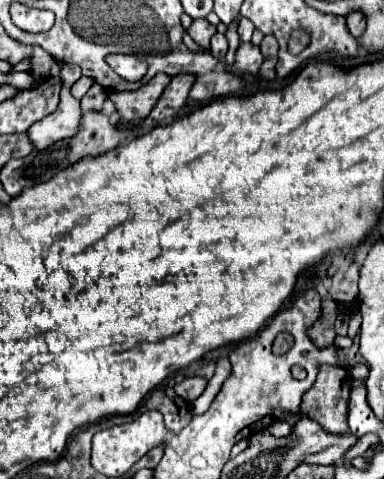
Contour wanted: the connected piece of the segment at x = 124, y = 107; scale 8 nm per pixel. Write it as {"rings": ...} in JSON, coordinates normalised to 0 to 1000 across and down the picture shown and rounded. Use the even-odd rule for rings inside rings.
{"rings":[[[411,152],[380,177],[354,190],[292,190],[286,207],[302,215],[318,257],[359,257],[380,248],[422,198],[427,182],[443,173],[443,157]]]}

